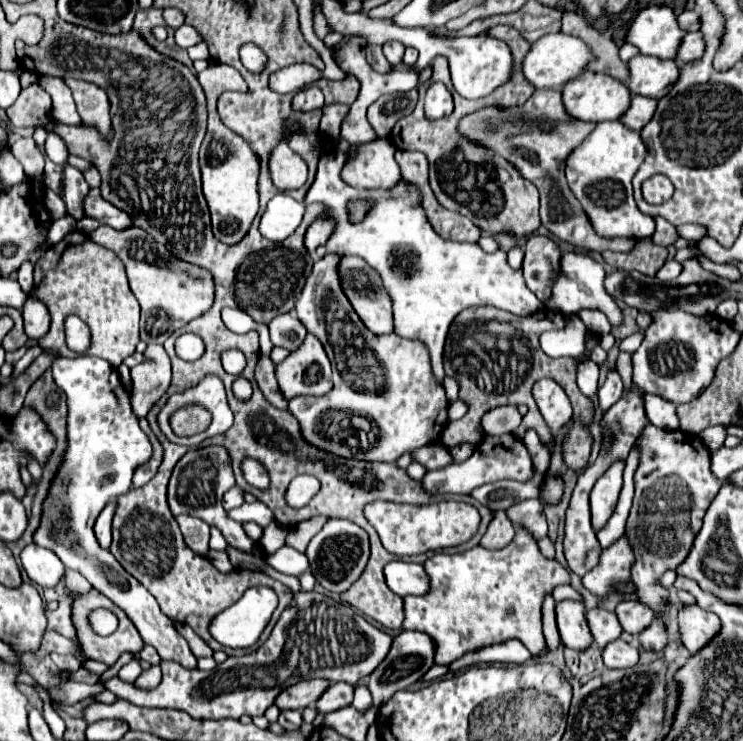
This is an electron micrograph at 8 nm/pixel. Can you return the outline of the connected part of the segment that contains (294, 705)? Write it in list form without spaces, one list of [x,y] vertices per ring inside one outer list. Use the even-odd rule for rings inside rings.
[[[313,680],[313,682],[297,682],[297,686],[289,686],[289,690],[283,690],[277,696],[275,706],[279,710],[303,710],[311,702],[315,702],[325,690],[329,682],[325,680]]]

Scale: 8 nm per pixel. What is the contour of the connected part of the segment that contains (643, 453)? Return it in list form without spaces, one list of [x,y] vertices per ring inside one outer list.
[[[647,424],[641,436],[635,440],[635,446],[639,448],[639,466],[635,470],[635,498],[631,514],[653,518],[637,520],[635,526],[627,526],[627,536],[635,550],[635,596],[639,602],[645,602],[645,606],[653,606],[653,614],[657,614],[655,622],[661,622],[671,632],[675,626],[677,610],[669,606],[671,594],[659,584],[659,580],[665,570],[677,568],[687,558],[693,538],[701,528],[703,514],[709,508],[709,502],[717,496],[717,490],[723,482],[711,476],[709,450],[695,434],[685,434],[681,430],[663,430]]]

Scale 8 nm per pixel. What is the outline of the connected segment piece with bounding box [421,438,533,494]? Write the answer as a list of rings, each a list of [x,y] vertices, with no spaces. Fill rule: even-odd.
[[[515,438],[511,446],[503,446],[503,444],[495,444],[485,448],[483,444],[479,444],[473,452],[471,458],[467,458],[461,464],[449,464],[441,470],[431,470],[423,476],[421,484],[425,486],[425,490],[429,492],[451,492],[451,494],[469,494],[471,488],[477,488],[485,482],[495,482],[495,480],[517,480],[517,482],[529,482],[529,478],[533,478],[533,458],[527,450],[527,446]]]

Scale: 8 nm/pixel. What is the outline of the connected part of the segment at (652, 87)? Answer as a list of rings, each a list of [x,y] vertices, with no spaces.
[[[635,56],[627,62],[631,94],[641,94],[649,98],[661,98],[669,92],[679,76],[679,68],[673,60],[661,60],[653,56]]]

